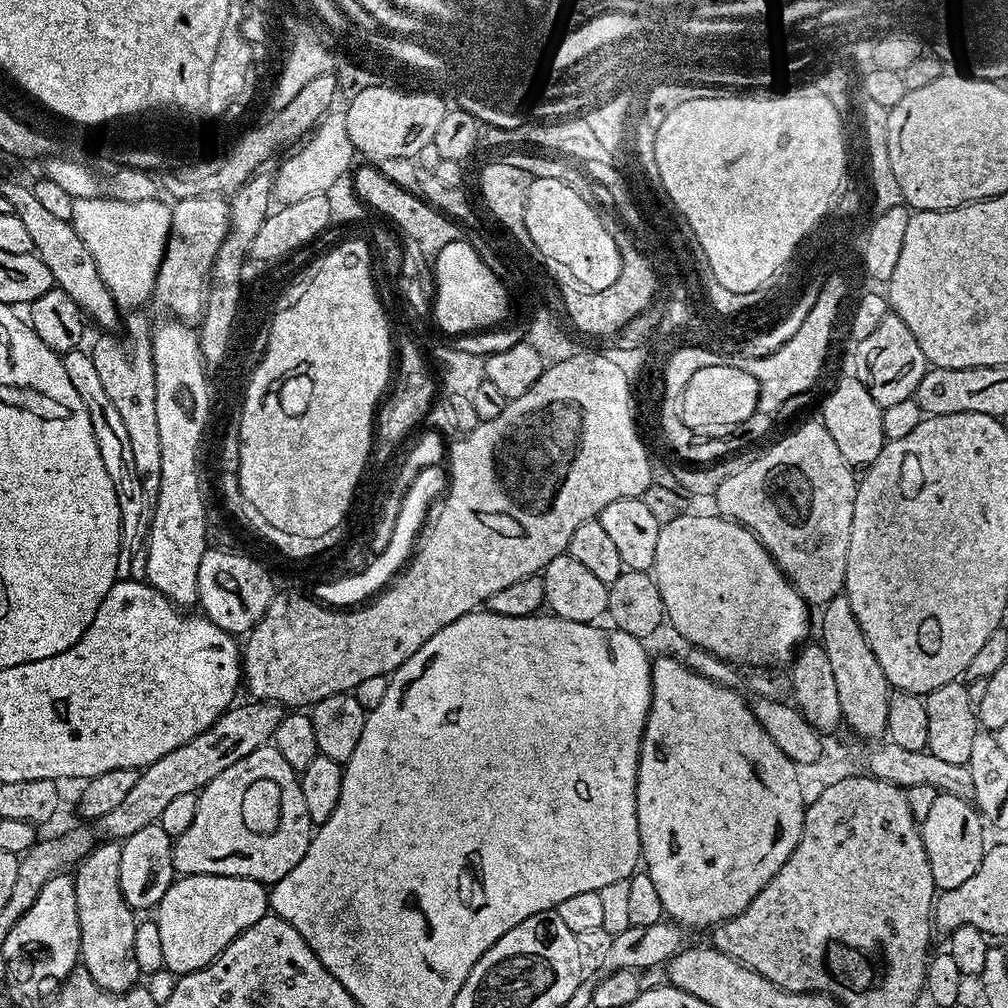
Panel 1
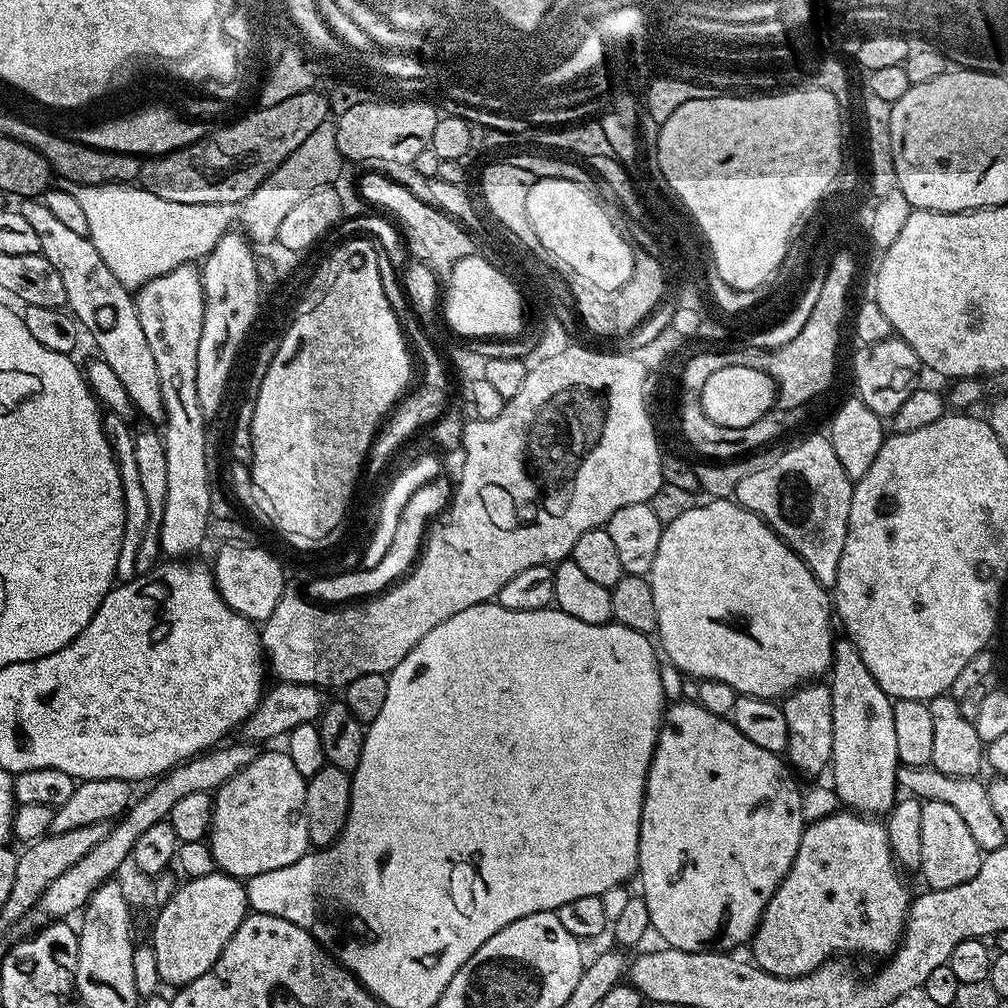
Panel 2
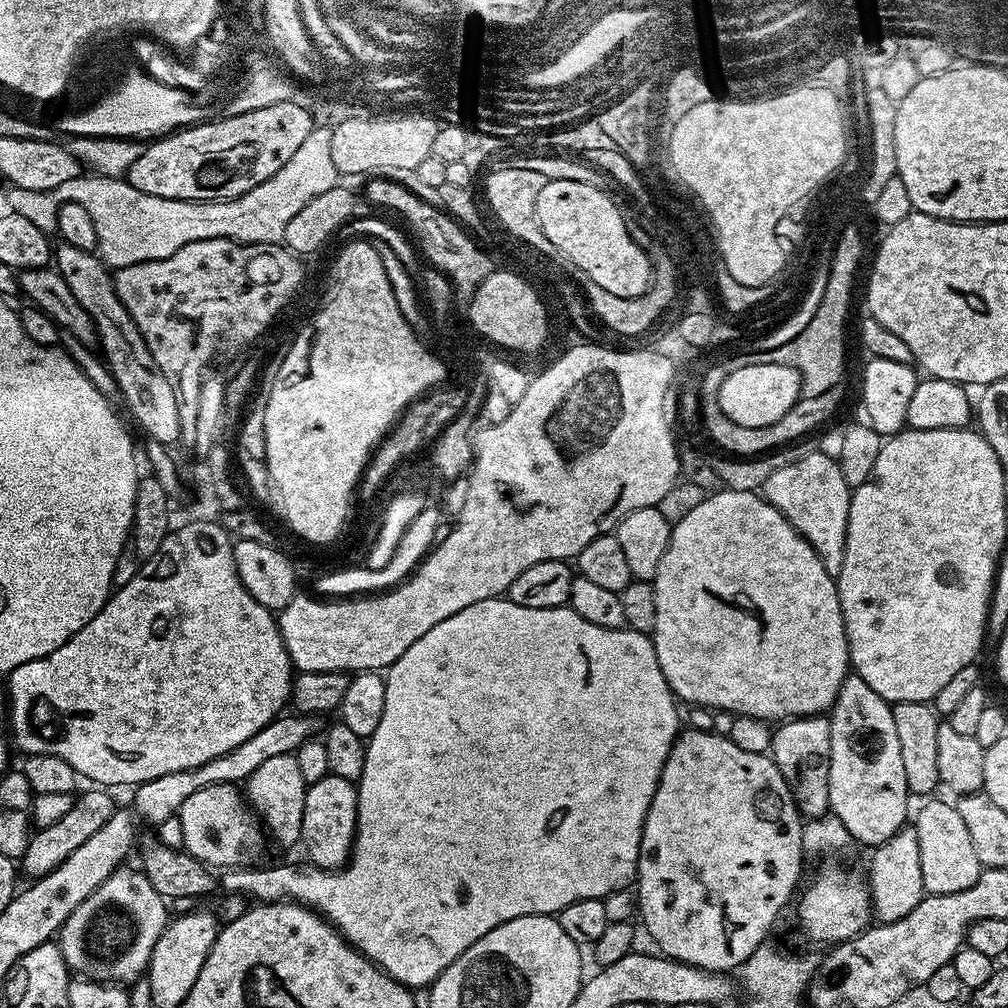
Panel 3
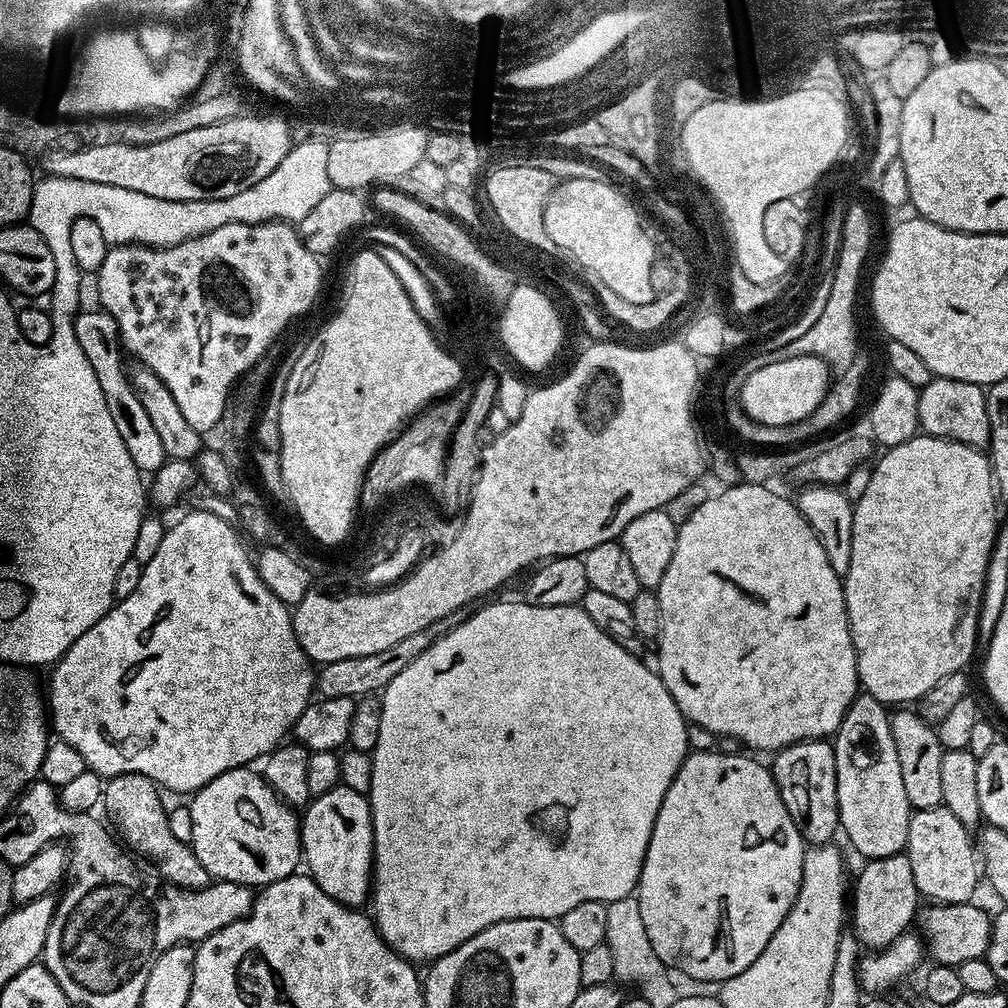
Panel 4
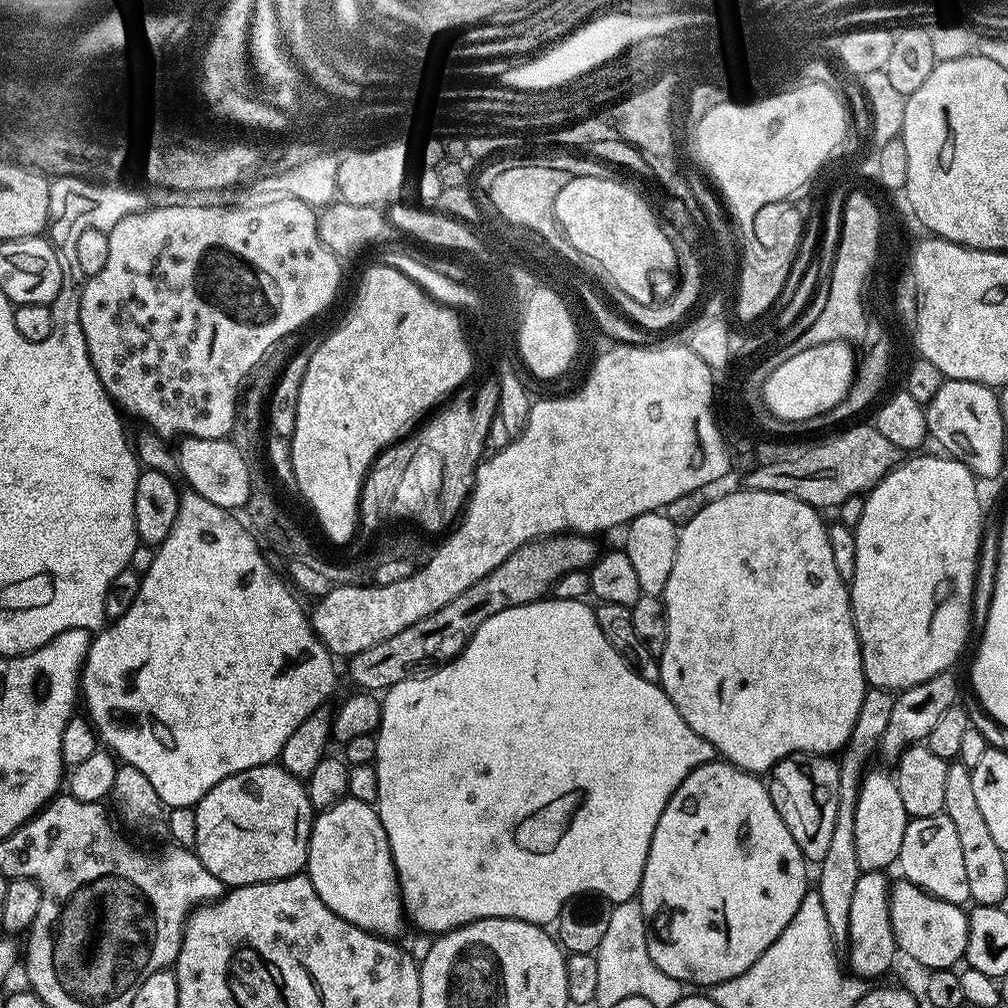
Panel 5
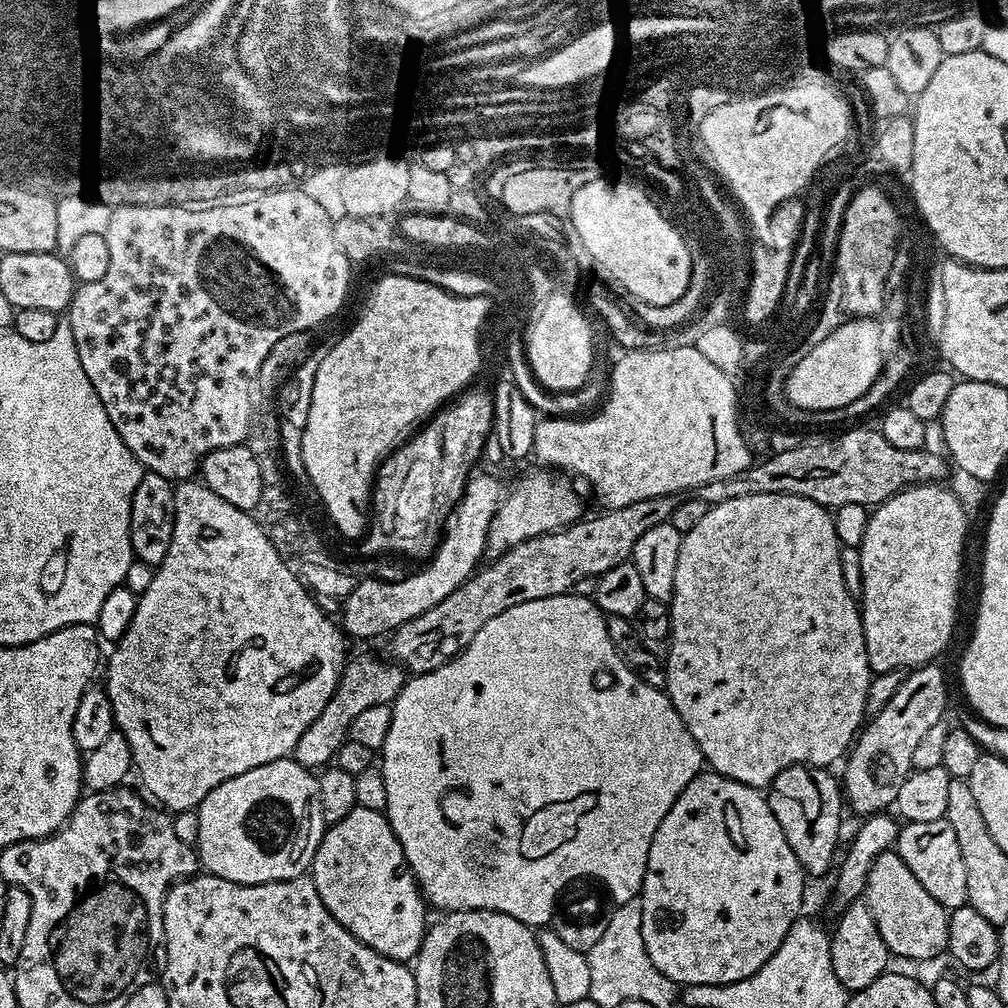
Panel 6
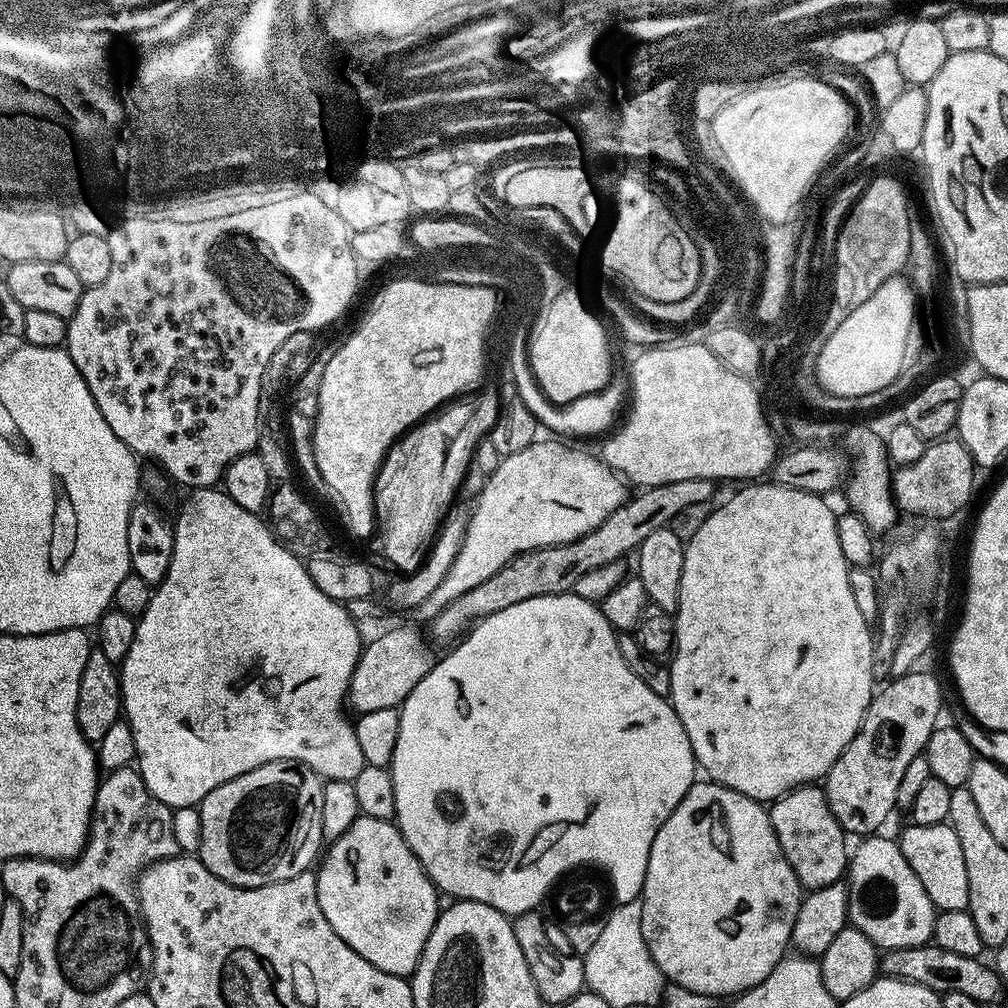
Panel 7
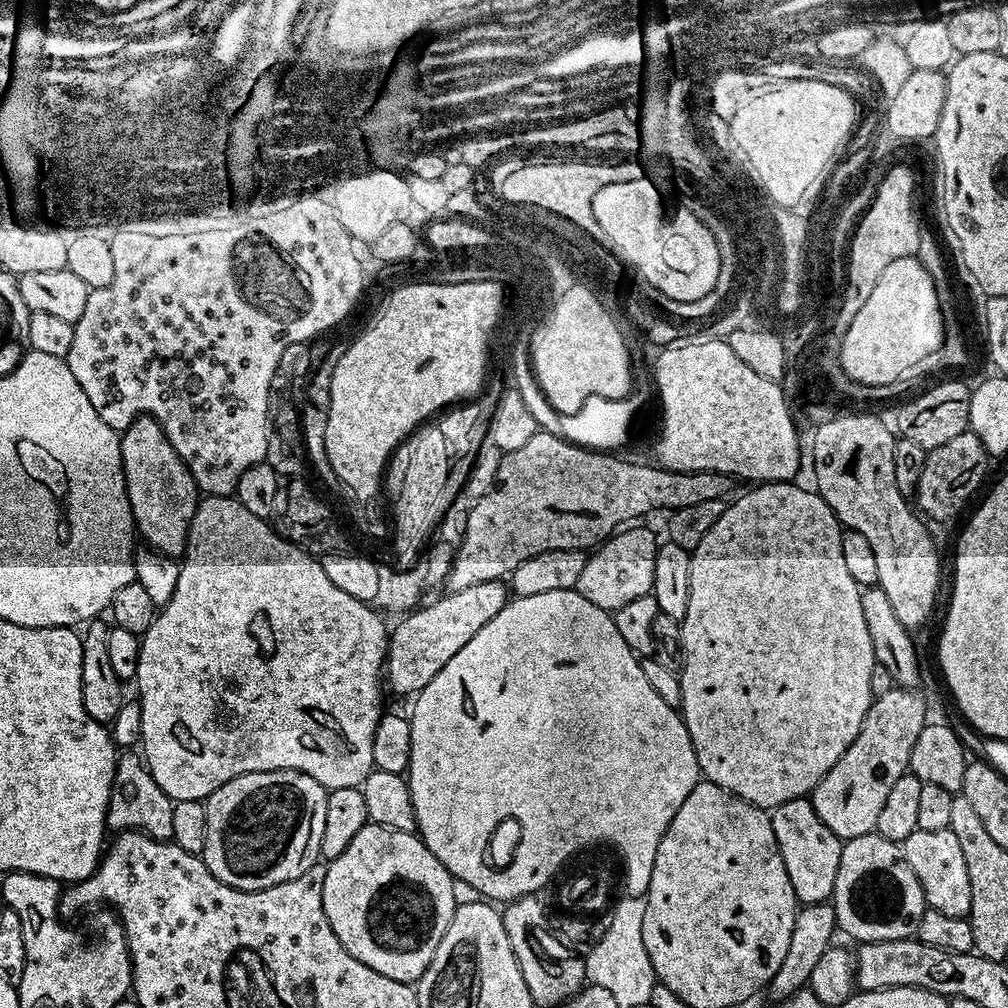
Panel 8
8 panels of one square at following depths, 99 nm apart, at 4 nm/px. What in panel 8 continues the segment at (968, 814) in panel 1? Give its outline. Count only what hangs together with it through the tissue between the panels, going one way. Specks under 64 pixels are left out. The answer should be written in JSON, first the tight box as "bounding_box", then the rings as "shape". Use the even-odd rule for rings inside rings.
{"bounding_box":[902,828,970,918],"shape":[[[917,828],[910,838],[902,841],[902,849],[906,862],[917,875],[918,882],[924,891],[927,907],[938,910],[950,918],[966,918],[970,914],[970,874],[966,870],[966,858],[962,855],[962,845],[958,838],[954,838],[952,831],[946,830],[922,830]]]}

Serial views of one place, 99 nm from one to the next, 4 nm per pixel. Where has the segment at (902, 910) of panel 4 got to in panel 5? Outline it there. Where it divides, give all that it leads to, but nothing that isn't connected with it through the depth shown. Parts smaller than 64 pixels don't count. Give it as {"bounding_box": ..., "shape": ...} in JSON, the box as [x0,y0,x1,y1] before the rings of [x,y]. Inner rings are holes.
{"bounding_box":[846,872,898,982],"shape":[[[861,872],[850,901],[850,934],[846,945],[846,964],[865,982],[871,982],[875,976],[886,975],[891,970],[896,956],[898,957],[894,930],[891,929],[890,880],[886,877],[884,872]]]}

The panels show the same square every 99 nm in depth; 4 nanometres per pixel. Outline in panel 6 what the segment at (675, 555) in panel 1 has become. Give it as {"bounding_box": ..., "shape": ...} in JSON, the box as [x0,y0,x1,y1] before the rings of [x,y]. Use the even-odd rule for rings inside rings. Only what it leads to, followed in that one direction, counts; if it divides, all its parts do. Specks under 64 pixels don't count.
{"bounding_box":[666,494,870,790],"shape":[[[750,494],[746,498],[730,498],[721,504],[711,505],[702,522],[698,522],[694,530],[683,533],[678,570],[674,574],[676,585],[670,601],[672,643],[666,653],[666,695],[699,746],[705,765],[720,776],[764,790],[779,772],[791,764],[832,766],[836,759],[839,761],[851,749],[865,723],[864,707],[870,669],[866,658],[864,631],[860,625],[860,610],[857,601],[842,582],[841,547],[834,530],[832,512],[810,498],[794,494]]]}

